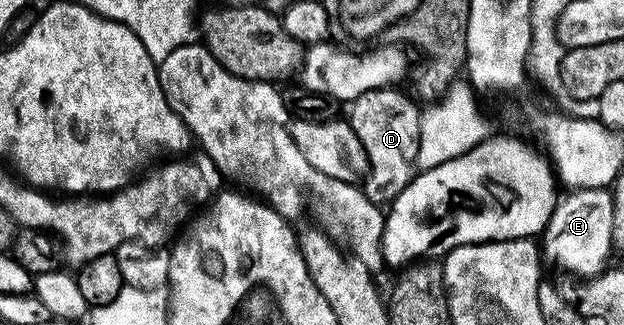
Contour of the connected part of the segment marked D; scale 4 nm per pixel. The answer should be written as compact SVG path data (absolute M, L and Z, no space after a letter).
M385 87L366 90L350 105L351 125L368 157L362 190L373 203L381 207L395 201L397 195L412 182L414 162L419 151L421 106L411 96L408 98L396 89Z

